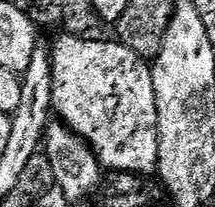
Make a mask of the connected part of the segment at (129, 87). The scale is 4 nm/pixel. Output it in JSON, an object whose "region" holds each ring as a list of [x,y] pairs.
{"region":[[[66,33],[60,37],[51,46],[56,117],[89,146],[106,171],[156,175],[159,136],[150,63],[116,40],[96,42],[93,36]]]}

